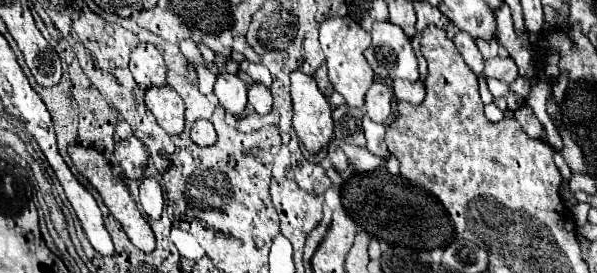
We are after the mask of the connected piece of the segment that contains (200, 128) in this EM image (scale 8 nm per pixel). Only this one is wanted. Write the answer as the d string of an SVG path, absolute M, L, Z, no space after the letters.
M195 120L193 128L191 128L191 140L197 146L213 146L217 142L217 134L215 128L209 120Z

